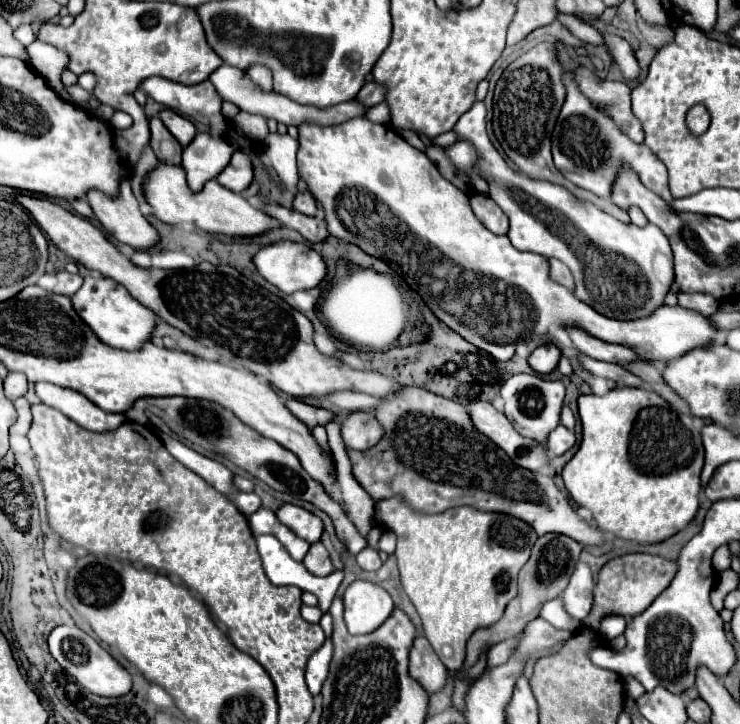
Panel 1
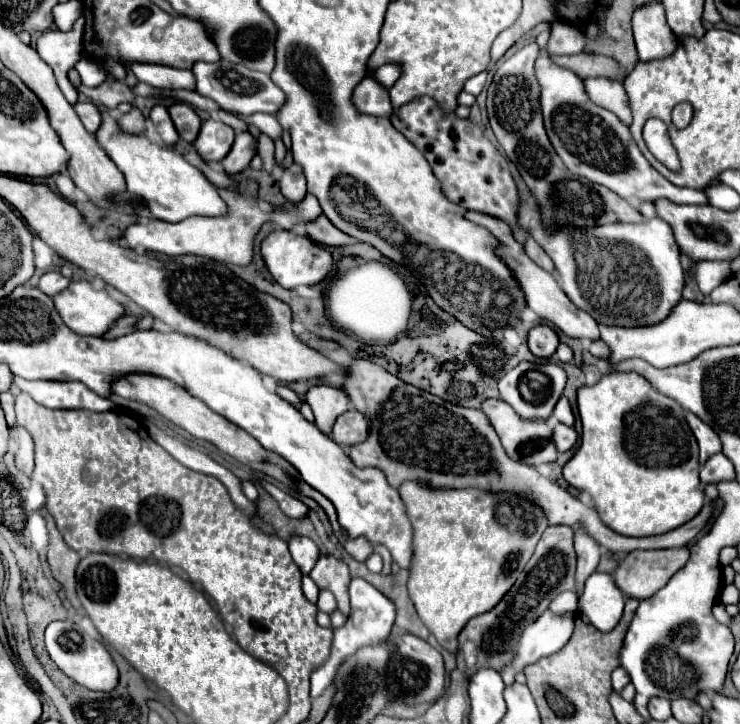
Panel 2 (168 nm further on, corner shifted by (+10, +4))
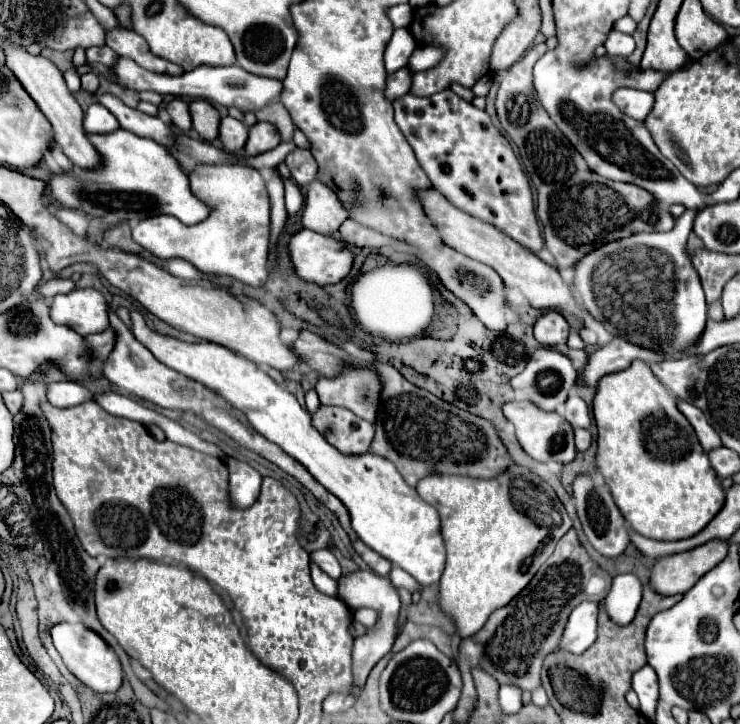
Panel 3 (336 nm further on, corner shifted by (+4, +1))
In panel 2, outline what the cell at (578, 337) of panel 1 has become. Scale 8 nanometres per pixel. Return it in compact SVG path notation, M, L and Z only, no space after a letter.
M467 212L465 218L469 218L471 222L479 224L479 226L485 226L497 240L503 242L503 246L497 250L497 254L505 260L505 264L513 270L515 274L515 280L521 284L523 292L525 292L525 300L527 300L527 308L531 308L535 314L539 314L545 322L549 322L551 326L559 328L563 334L567 334L569 338L575 338L575 340L599 340L599 328L597 328L597 322L581 308L577 308L567 296L565 292L561 290L561 286L557 284L557 280L545 272L543 268L539 268L537 264L533 264L533 260L529 260L529 256L525 256L525 250L521 244L517 244L513 240L513 234L511 234L511 228L503 222L503 220L497 220L495 216L489 216L489 214L483 214L483 212Z

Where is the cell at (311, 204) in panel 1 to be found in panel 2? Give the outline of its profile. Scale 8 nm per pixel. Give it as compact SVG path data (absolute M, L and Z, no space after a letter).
M291 164L291 168L283 170L279 188L281 188L281 194L293 204L297 204L305 198L305 194L307 194L305 192L305 176L297 164Z

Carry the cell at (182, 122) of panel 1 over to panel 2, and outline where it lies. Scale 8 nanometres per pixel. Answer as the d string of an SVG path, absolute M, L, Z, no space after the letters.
M177 102L177 104L169 106L167 110L169 110L169 116L171 116L173 124L177 126L179 136L187 142L193 142L199 134L199 126L201 126L199 116L195 114L193 106L189 106L185 102Z

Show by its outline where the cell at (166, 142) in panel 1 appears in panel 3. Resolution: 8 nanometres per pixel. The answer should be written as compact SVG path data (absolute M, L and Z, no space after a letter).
M173 99L167 105L167 113L173 119L175 127L183 133L187 133L191 129L191 115L189 115L189 105L183 99Z

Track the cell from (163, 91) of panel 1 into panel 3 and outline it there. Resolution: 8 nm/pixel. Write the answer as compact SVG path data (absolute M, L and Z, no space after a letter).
M117 27L107 33L107 45L119 55L119 57L131 57L137 65L155 71L155 73L167 73L167 75L181 75L183 69L175 63L169 63L167 59L161 59L153 55L147 47L147 41L133 29Z

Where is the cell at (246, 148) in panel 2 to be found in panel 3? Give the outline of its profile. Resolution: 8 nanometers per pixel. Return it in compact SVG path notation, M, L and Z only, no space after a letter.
M257 121L249 131L245 151L247 151L247 155L259 155L259 153L275 149L279 143L281 143L281 135L279 135L277 127L267 121Z

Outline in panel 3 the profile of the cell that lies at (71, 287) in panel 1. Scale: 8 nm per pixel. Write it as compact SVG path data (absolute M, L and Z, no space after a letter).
M55 277L55 279L49 279L45 283L41 283L37 287L37 291L45 297L45 299L51 299L55 297L57 293L69 293L75 289L75 283L71 279L61 279L61 277Z

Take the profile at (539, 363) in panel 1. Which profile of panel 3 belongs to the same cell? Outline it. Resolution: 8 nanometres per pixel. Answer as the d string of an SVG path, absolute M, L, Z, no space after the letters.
M545 311L537 321L535 321L535 339L545 345L545 347L555 347L563 345L569 335L569 323L561 313Z

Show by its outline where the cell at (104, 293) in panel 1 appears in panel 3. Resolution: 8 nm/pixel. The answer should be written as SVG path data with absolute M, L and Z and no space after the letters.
M73 289L67 295L55 295L51 299L51 319L83 337L109 327L107 303L97 289Z

